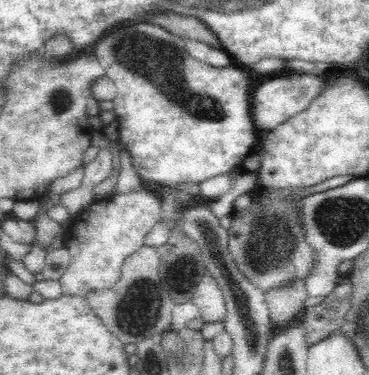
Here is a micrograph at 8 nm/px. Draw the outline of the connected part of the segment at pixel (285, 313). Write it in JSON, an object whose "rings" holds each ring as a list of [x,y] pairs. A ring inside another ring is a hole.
{"rings":[[[299,279],[264,292],[264,302],[274,326],[280,329],[299,319],[299,315],[307,308],[303,300],[308,297],[305,283]]]}

